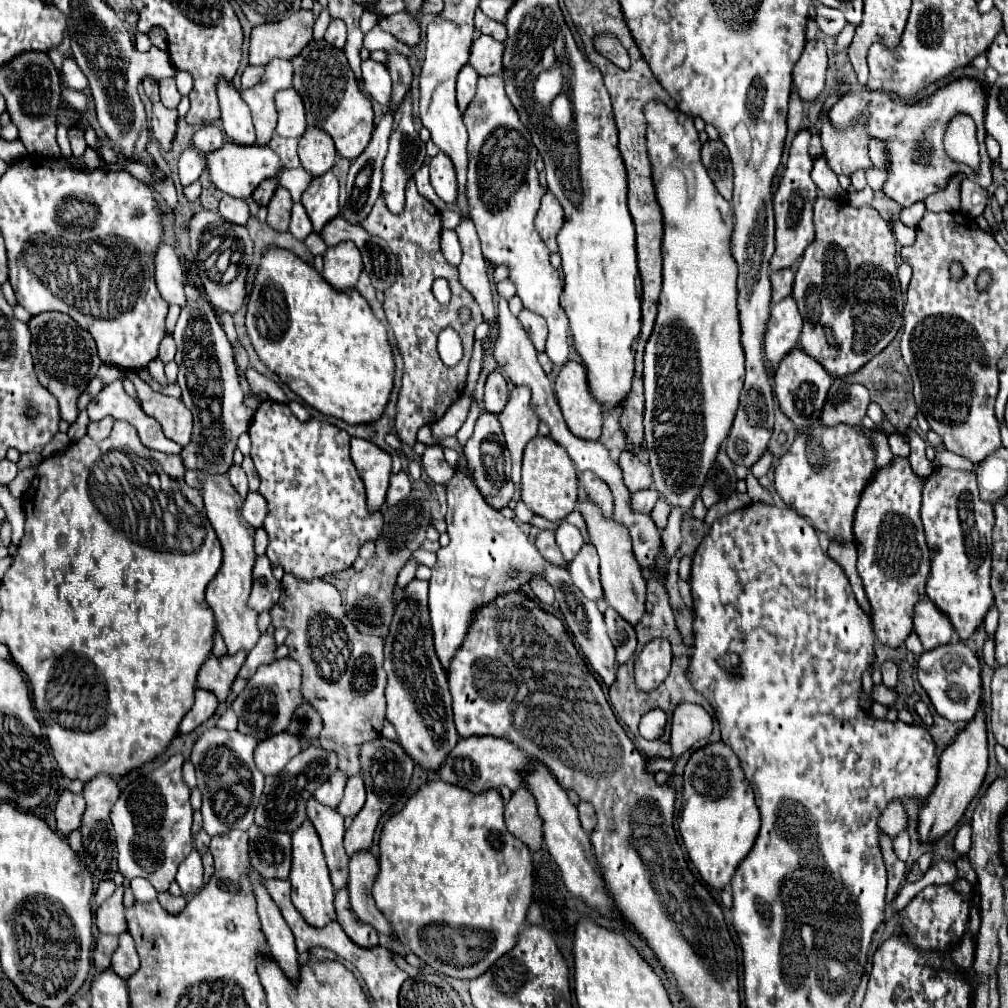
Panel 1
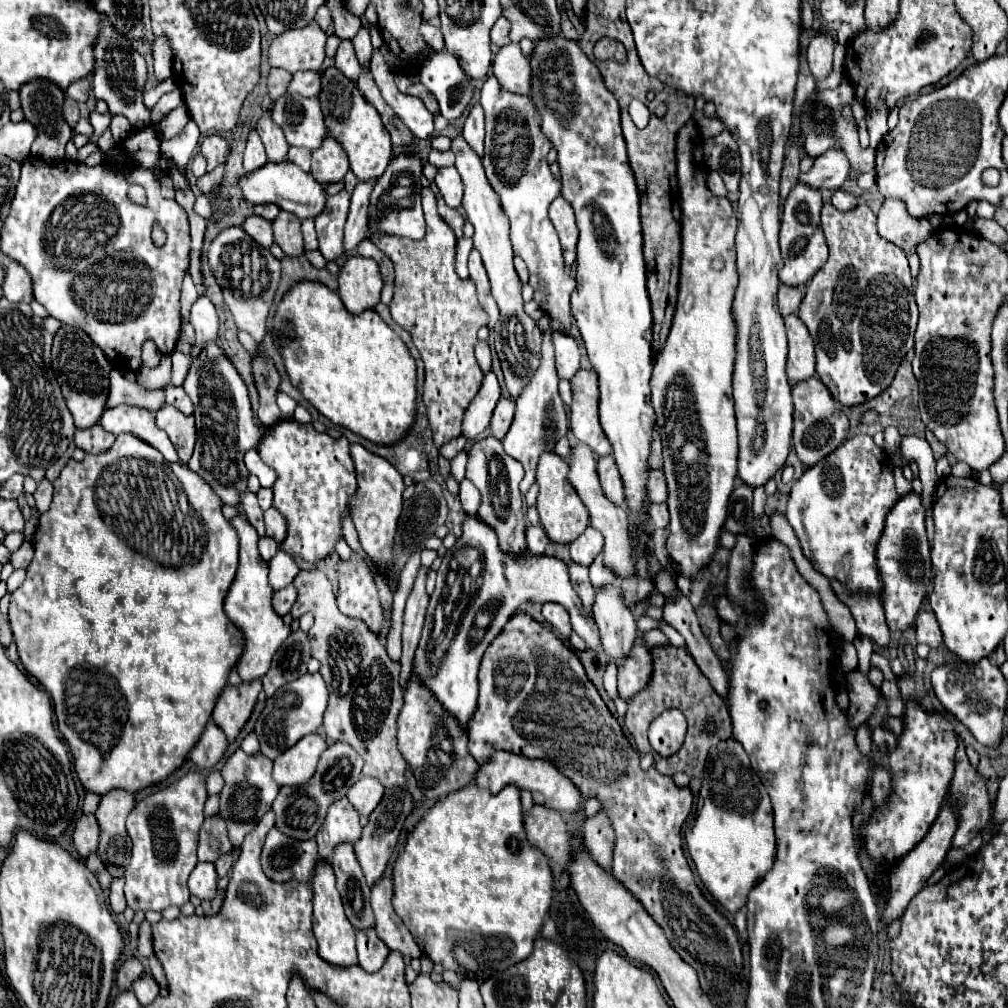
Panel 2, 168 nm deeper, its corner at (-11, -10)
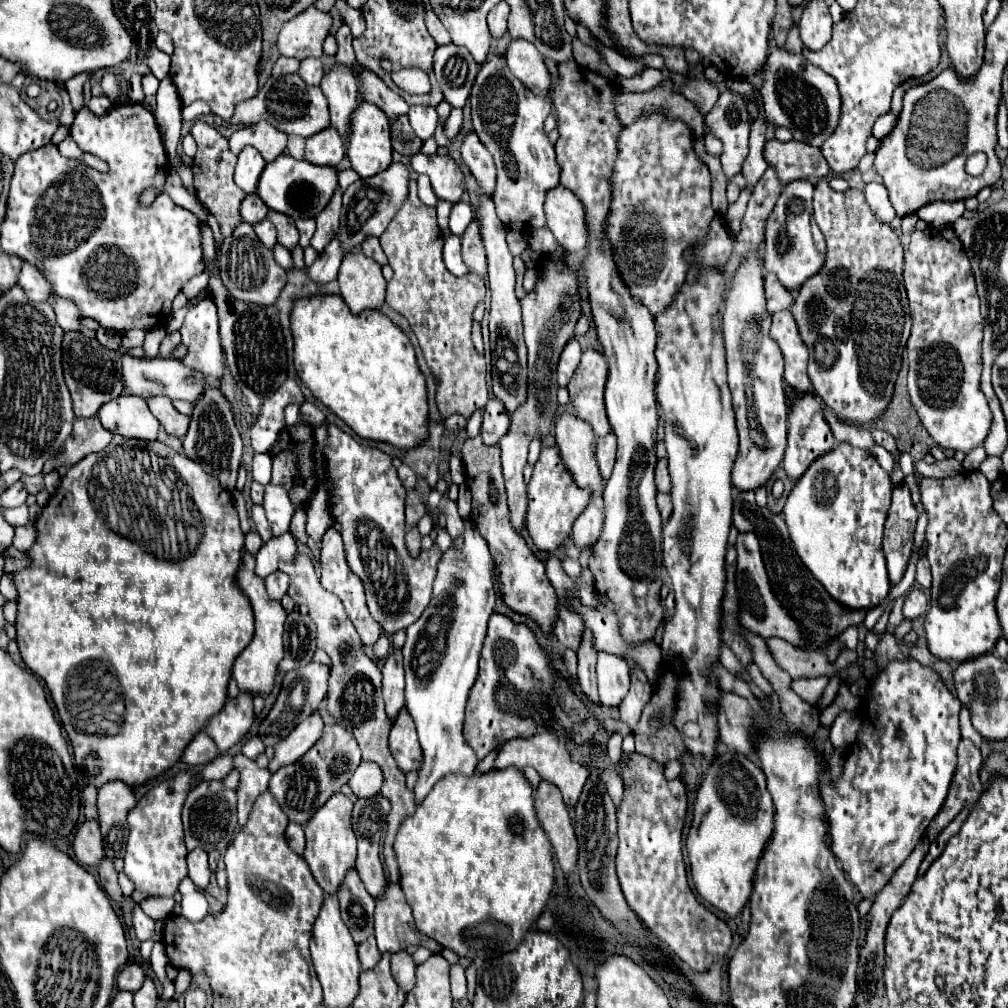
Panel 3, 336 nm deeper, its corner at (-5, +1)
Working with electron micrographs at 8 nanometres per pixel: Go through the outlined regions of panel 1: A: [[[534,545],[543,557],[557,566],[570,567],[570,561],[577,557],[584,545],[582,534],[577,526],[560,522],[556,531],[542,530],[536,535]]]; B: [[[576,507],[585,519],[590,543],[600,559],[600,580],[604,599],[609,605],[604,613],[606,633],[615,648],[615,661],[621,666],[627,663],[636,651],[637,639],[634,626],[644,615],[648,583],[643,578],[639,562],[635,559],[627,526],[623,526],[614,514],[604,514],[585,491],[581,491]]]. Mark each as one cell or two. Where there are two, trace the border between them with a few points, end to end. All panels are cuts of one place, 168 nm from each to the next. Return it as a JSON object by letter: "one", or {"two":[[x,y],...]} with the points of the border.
{"A":{"two":[[554,531],[555,541],[560,553],[569,561]]},"B":{"two":[[609,607],[621,616],[633,626]]}}

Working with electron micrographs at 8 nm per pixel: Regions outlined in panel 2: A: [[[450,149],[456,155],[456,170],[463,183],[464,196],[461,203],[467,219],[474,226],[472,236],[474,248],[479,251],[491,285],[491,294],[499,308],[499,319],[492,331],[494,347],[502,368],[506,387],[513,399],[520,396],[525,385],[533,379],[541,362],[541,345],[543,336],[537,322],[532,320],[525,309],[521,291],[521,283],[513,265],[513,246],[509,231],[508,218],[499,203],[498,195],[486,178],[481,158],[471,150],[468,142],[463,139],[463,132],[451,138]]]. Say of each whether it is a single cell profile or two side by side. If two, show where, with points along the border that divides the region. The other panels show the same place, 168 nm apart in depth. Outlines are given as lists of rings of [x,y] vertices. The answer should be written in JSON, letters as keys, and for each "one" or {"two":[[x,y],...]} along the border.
{"A":"one"}

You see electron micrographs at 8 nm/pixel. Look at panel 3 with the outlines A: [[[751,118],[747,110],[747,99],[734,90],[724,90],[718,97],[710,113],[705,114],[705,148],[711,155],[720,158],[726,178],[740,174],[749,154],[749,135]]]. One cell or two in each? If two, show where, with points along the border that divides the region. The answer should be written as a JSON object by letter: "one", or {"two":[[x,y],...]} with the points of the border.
{"A":{"two":[[706,130],[711,131],[720,140],[722,146],[719,156]]}}

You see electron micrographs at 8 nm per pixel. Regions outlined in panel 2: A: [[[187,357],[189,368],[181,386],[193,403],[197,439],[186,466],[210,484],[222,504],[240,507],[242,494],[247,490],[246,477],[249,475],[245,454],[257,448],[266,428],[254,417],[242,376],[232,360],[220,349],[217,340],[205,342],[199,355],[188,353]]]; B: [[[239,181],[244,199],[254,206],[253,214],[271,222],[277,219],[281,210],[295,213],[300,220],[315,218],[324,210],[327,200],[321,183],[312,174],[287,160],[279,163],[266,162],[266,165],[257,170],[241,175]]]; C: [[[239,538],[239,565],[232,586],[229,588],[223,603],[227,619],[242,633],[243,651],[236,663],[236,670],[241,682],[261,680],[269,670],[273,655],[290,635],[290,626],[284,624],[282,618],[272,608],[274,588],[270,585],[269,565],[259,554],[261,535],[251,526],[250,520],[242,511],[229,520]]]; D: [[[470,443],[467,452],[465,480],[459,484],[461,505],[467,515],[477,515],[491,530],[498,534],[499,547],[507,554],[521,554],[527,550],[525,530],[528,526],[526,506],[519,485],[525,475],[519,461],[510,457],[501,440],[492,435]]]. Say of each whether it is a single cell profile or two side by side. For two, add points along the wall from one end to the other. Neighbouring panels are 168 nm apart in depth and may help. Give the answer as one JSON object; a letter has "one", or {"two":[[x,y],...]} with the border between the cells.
{"A":"one","B":{"two":[[254,206],[258,203],[271,202],[281,209]]},"C":"one","D":{"two":[[466,479],[473,484],[480,495],[477,514]]}}

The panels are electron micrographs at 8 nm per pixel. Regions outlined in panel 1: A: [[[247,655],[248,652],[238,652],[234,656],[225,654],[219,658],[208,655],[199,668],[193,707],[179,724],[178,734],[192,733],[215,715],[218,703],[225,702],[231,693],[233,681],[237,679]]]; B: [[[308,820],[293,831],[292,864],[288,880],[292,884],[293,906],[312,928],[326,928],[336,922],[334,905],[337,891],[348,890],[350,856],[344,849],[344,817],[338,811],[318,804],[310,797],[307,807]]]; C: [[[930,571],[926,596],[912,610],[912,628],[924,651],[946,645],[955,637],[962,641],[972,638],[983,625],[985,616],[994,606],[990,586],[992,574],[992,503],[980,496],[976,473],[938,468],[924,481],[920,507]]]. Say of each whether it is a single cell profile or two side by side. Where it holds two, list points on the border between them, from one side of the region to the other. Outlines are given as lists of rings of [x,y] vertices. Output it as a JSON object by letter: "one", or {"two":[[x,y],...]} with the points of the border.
{"A":{"two":[[196,687],[199,686],[208,691],[218,702]]},"B":{"two":[[308,819],[318,834],[329,880],[336,891]]},"C":{"two":[[925,596],[948,619],[955,636]]}}

